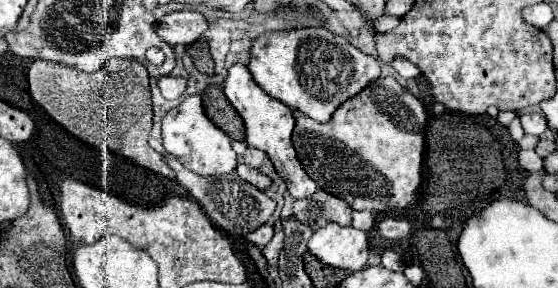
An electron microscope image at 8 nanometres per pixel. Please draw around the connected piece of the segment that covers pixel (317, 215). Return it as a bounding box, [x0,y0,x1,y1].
[293,191,353,231]

